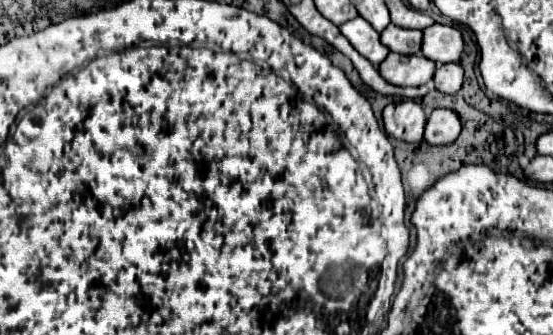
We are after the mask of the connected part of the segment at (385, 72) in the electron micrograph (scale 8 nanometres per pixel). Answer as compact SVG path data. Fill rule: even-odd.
M389 53L389 57L379 65L379 73L393 85L405 87L421 87L433 79L433 71L437 65L425 55L397 55Z

